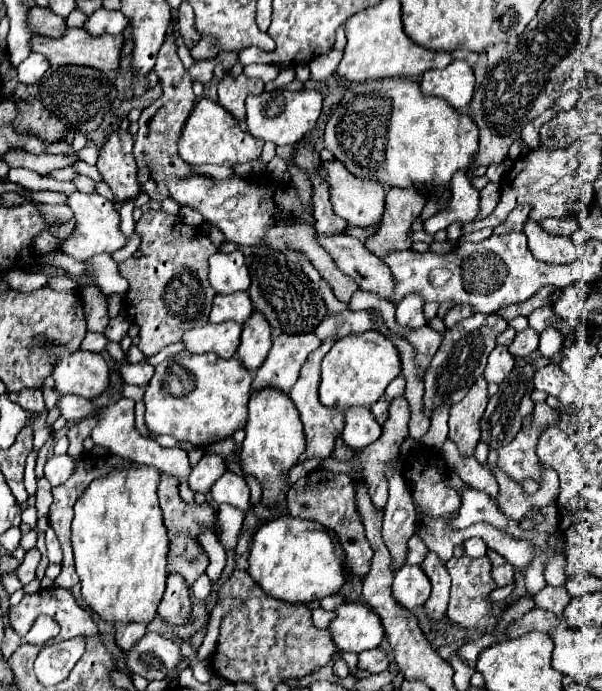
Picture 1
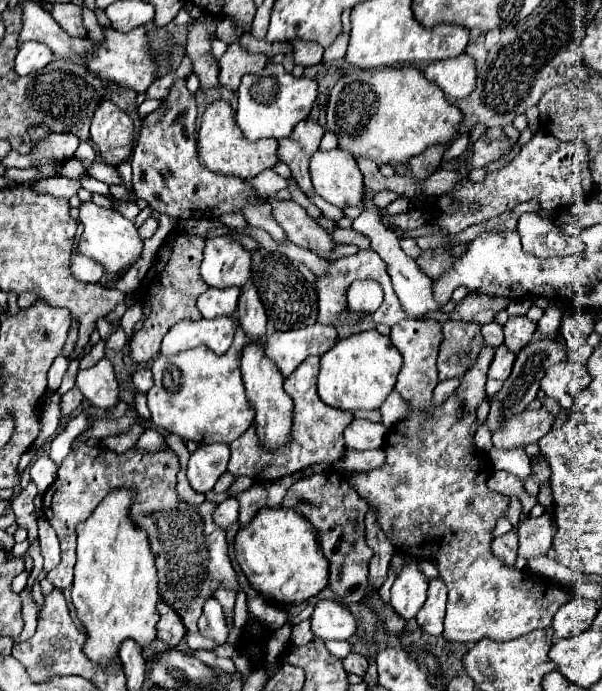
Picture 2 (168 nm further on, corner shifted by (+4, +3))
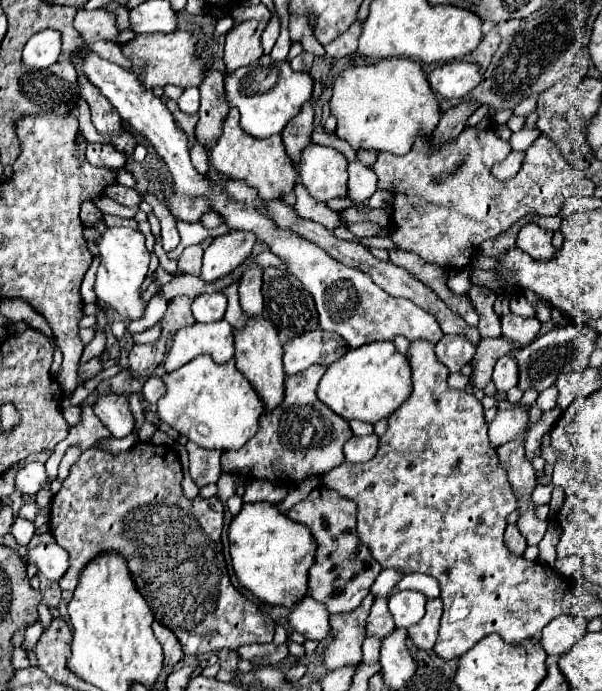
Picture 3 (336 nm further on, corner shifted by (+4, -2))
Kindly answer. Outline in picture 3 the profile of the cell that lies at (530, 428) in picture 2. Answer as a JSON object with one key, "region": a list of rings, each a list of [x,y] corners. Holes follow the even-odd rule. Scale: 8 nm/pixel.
{"region":[[[518,405],[514,409],[498,411],[494,421],[488,427],[490,443],[494,447],[510,443],[510,441],[518,439],[528,427],[530,427],[530,417],[528,417],[528,411],[524,407]]]}

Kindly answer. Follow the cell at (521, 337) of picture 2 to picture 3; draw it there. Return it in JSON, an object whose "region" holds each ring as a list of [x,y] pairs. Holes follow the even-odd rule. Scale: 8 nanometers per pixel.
{"region":[[[504,315],[502,317],[502,337],[508,339],[514,347],[512,351],[516,353],[518,349],[526,347],[532,339],[536,339],[540,331],[540,321],[534,317],[534,319],[522,319],[518,315]]]}

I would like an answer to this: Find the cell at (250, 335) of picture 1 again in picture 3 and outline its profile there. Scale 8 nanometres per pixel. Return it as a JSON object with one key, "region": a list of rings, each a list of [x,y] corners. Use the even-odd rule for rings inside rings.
{"region":[[[254,265],[250,267],[238,283],[238,295],[240,295],[240,307],[250,317],[256,319],[264,311],[264,299],[262,299],[262,267]]]}

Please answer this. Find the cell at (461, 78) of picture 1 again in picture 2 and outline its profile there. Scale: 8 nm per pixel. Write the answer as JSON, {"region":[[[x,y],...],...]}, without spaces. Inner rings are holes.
{"region":[[[468,54],[432,62],[424,70],[426,78],[442,88],[450,102],[466,98],[476,88],[476,68]]]}

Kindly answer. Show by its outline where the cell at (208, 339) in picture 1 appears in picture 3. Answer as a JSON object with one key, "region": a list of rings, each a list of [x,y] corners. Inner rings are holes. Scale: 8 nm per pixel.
{"region":[[[222,319],[218,323],[194,323],[178,329],[164,359],[164,369],[170,373],[202,353],[208,353],[216,363],[230,361],[234,355],[232,325]]]}

